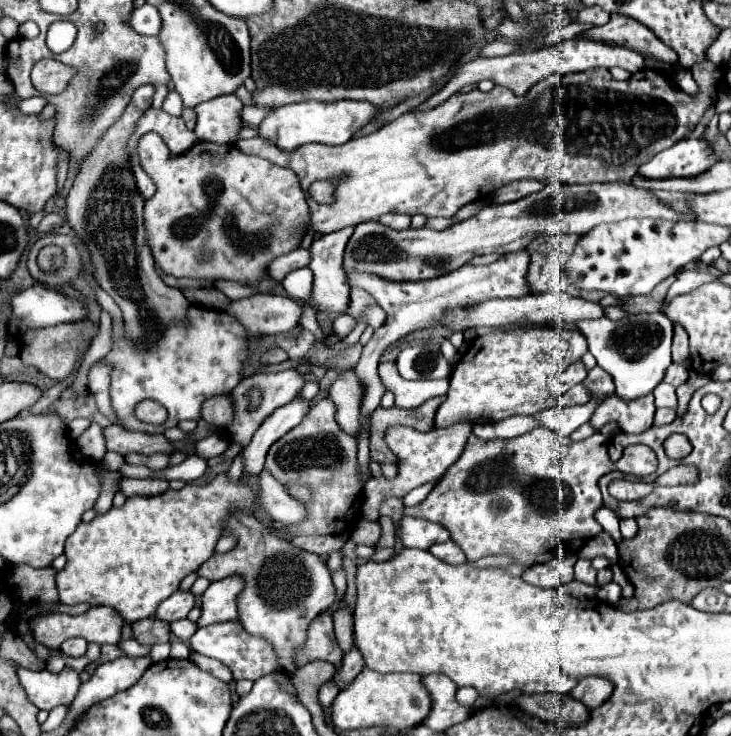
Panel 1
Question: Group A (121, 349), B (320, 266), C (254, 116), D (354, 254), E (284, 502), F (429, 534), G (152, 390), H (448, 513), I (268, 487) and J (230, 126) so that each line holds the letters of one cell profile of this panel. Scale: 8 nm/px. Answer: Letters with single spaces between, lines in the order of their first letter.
A G
B
C
D
E I
F
H
J

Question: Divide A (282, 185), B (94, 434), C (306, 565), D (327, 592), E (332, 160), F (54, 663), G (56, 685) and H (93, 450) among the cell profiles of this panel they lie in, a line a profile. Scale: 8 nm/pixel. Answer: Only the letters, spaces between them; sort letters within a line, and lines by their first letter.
A
B H
C D
E
F
G

